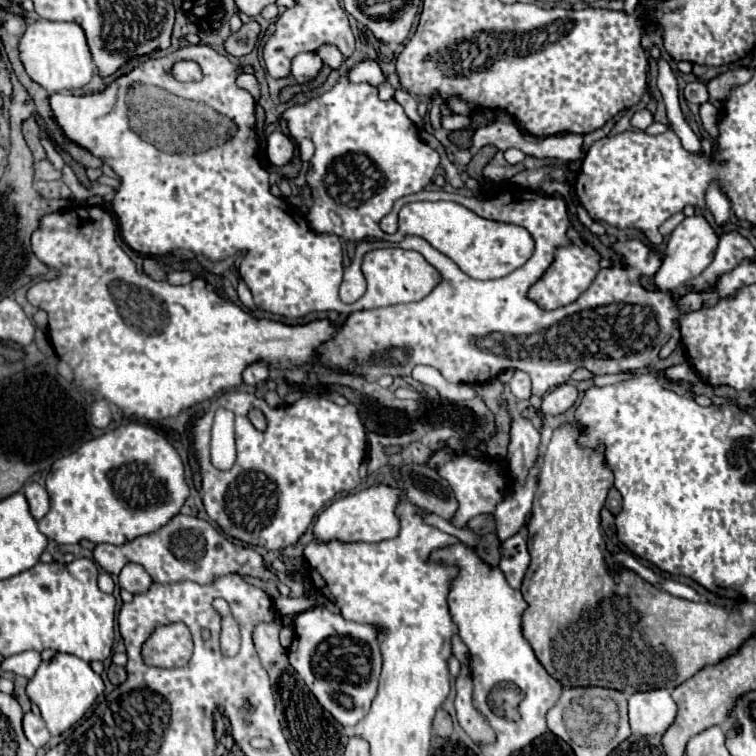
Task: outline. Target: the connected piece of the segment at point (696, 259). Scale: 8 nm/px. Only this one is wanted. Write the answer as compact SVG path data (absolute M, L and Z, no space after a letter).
M694 214L690 218L684 218L684 222L672 232L672 236L668 240L668 246L664 250L664 262L662 262L662 268L658 270L658 274L654 276L654 284L660 290L674 290L674 288L686 284L690 278L698 276L702 270L706 270L712 264L716 248L718 248L718 234L704 216Z

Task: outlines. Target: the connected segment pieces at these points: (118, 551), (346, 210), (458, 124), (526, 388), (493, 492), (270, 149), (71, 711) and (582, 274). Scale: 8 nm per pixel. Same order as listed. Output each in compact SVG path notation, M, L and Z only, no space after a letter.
M178 514L166 526L162 526L158 532L140 536L134 542L128 542L122 546L98 544L94 548L94 560L112 578L118 578L120 570L126 564L134 562L134 564L144 566L144 570L150 574L152 582L160 582L160 584L174 584L174 582L182 582L182 580L210 584L210 580L216 580L218 576L240 574L240 576L252 576L258 580L272 580L278 586L278 592L282 596L290 596L290 588L284 582L280 582L280 578L266 566L264 558L256 550L232 544L210 522L196 518L196 516Z
M346 76L318 98L312 98L302 106L292 106L282 118L288 122L292 138L312 138L316 144L316 154L310 160L312 172L308 172L314 204L306 218L310 228L320 234L336 234L350 242L380 238L380 220L392 210L392 204L402 196L424 190L432 182L440 164L438 152L420 140L416 124L404 114L400 104L394 100L382 102L376 88L368 84L352 84Z
M454 114L454 116L442 116L442 128L448 132L460 132L470 128L470 116Z
M516 370L508 386L510 386L512 394L514 394L518 400L528 400L528 398L530 398L530 394L532 394L530 376L528 376L526 372L520 372L520 370Z
M458 454L456 458L452 458L450 462L446 462L438 474L448 480L448 484L452 486L456 498L458 498L458 512L454 516L454 524L458 528L464 528L466 522L478 514L492 514L496 504L502 500L502 488L506 486L508 478L500 474L502 466L496 460L476 460L468 454Z
M276 130L268 136L266 144L266 156L274 166L284 166L294 156L294 142L290 136L286 136L282 130Z
M58 652L52 660L42 662L34 678L30 678L26 686L28 698L40 708L40 714L52 736L62 734L74 722L78 722L102 692L104 692L104 680L100 678L100 674L96 674L90 668L90 664L84 662L82 658L64 652Z
M576 244L572 246L566 246L566 248L558 248L556 252L556 260L554 264L550 266L550 270L528 290L528 296L542 308L546 310L554 310L554 308L560 308L560 306L566 306L570 302L574 302L588 286L590 282L594 280L594 276L598 274L600 270L600 264L598 264L600 256L594 248L578 248Z

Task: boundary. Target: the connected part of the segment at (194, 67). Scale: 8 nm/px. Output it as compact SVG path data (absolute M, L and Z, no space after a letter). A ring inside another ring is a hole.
M178 60L174 62L174 68L170 72L176 80L182 80L182 82L202 80L202 70L198 68L198 64L194 64L194 60Z

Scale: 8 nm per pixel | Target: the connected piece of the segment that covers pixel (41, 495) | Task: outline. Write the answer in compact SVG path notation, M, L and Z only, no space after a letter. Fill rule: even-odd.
M30 482L24 486L24 496L30 504L30 514L34 516L34 520L40 520L48 510L50 510L50 498L48 498L48 492L36 484L36 482Z

